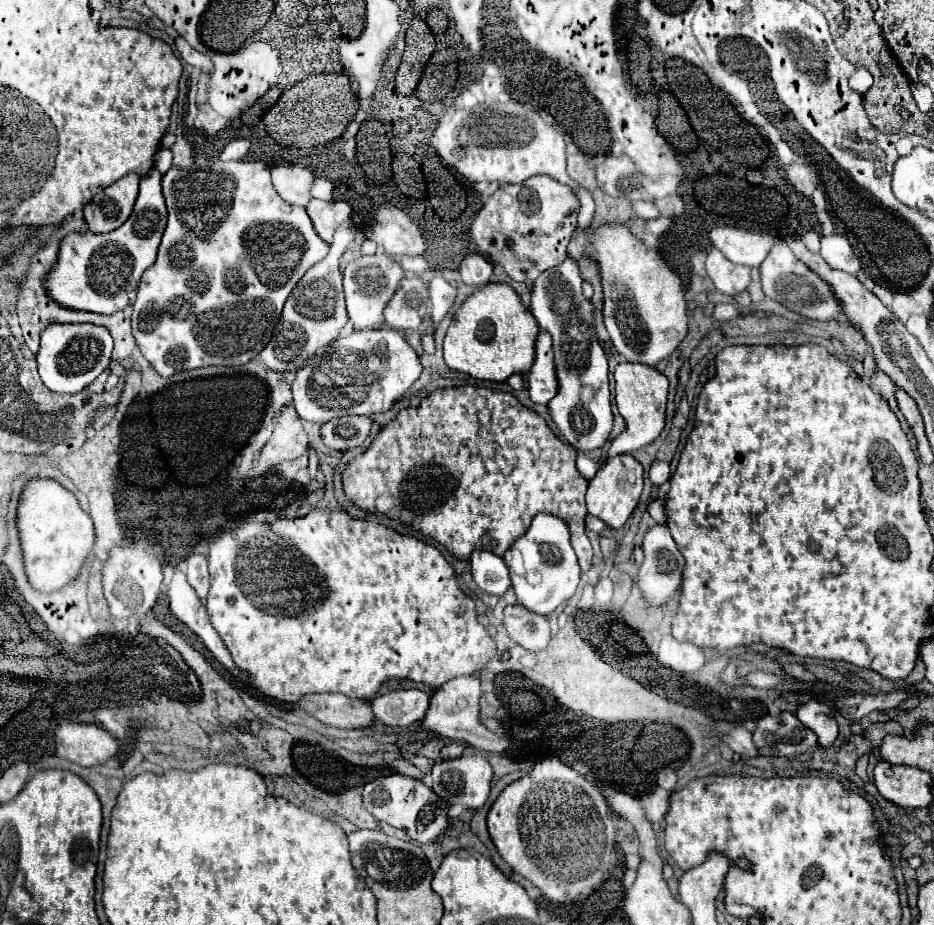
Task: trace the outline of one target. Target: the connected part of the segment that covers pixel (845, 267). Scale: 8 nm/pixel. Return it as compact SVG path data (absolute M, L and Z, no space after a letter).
M828 235L822 237L822 249L820 255L826 259L826 263L834 269L846 271L846 273L856 273L860 269L860 261L854 255L850 243L842 235Z

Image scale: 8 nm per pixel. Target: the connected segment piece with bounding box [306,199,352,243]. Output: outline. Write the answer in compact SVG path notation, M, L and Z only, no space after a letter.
M312 199L308 203L306 211L314 223L316 233L328 243L332 241L336 227L340 223L344 223L352 213L350 205L344 201L330 201L328 203L328 201L320 201L320 199Z

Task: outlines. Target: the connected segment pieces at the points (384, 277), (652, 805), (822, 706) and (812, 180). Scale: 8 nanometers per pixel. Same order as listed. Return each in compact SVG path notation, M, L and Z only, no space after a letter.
M378 251L370 257L360 257L344 269L344 293L348 305L348 317L356 329L378 329L382 323L382 309L386 301L394 295L400 279L404 277L404 269L386 253Z
M655 787L650 793L641 795L640 799L648 821L652 825L658 825L668 809L668 791Z
M816 697L808 699L806 703L802 703L798 707L796 717L802 721L802 725L806 725L808 729L812 729L816 733L820 747L832 745L832 741L838 735L834 709L828 707L828 701L824 701L824 699L816 699Z
M810 165L787 166L785 171L787 182L792 183L799 193L811 199L817 185L821 183L818 173L814 173Z

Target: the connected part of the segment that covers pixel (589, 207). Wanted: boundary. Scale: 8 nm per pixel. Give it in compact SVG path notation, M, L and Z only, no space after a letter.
M574 189L574 193L578 195L578 199L582 203L580 213L578 213L578 229L584 231L584 229L590 227L592 217L594 217L594 199L586 189Z

